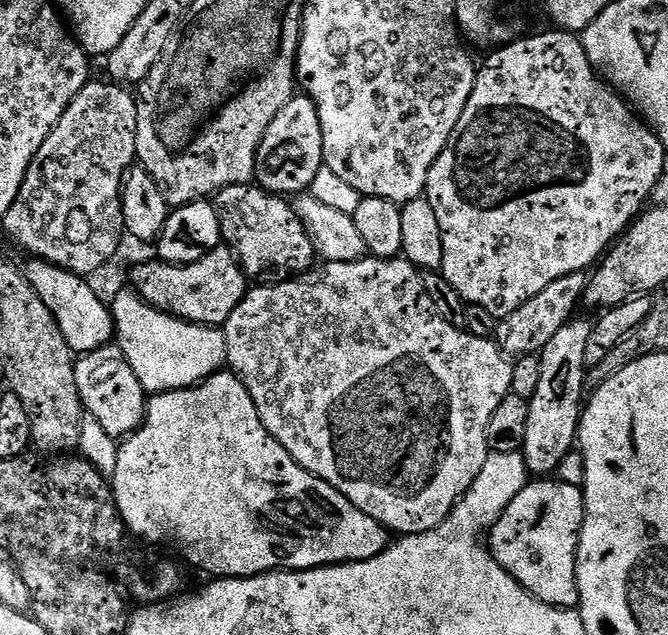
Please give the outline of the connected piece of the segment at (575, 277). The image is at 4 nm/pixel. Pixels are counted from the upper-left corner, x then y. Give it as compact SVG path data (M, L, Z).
M585 271L567 275L557 282L550 283L542 293L530 298L529 302L523 303L514 313L503 317L497 323L494 338L505 355L519 358L543 352L547 343L558 334L562 326L573 319L574 310L581 305L587 285L588 276Z

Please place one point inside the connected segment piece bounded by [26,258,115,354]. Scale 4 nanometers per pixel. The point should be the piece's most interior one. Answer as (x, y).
(86, 321)

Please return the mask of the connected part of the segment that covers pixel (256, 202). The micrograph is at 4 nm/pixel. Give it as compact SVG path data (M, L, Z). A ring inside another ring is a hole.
M250 183L223 188L216 193L214 203L216 213L220 215L223 243L235 252L245 276L264 276L260 278L275 278L283 282L313 271L312 263L318 260L318 251L308 227L285 197Z

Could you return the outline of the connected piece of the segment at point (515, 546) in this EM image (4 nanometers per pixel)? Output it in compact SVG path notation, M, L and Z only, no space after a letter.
M536 478L502 510L502 518L498 518L487 533L486 547L498 566L509 572L531 596L555 608L575 609L580 603L576 555L583 524L581 485L567 484L559 478Z

